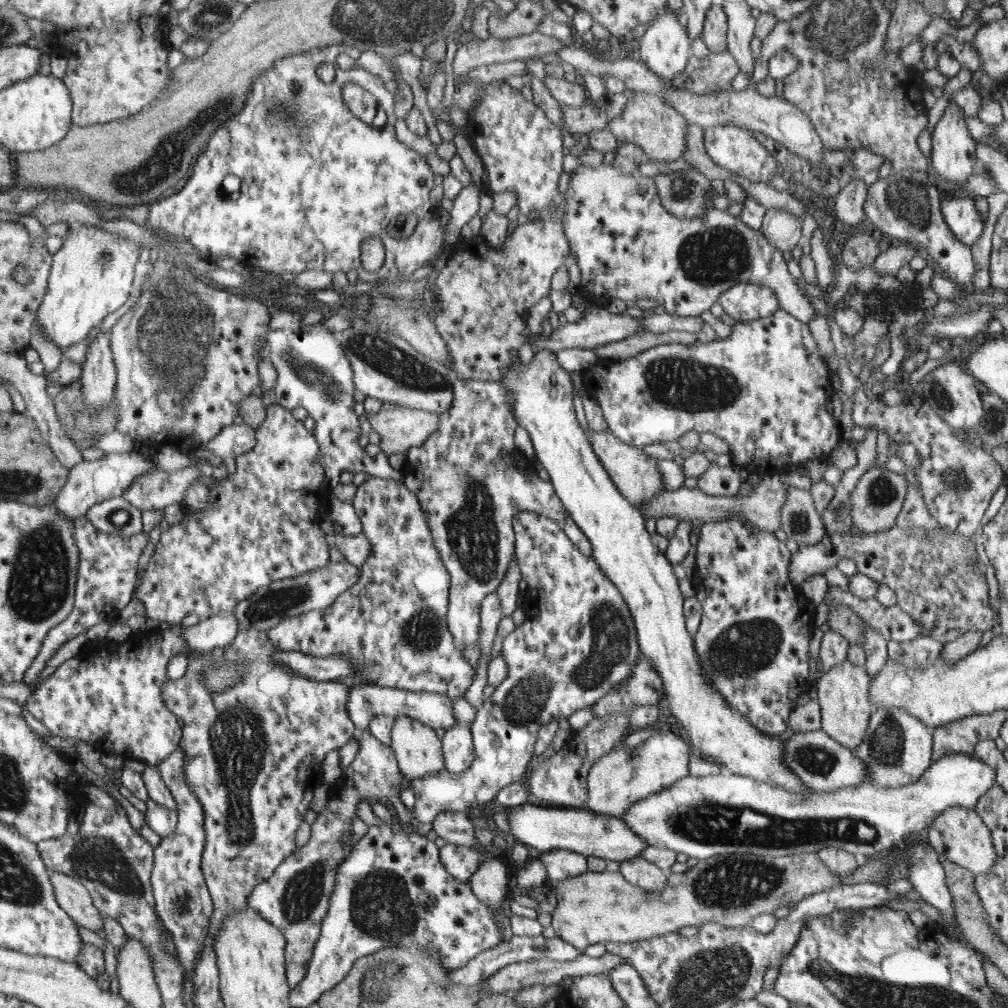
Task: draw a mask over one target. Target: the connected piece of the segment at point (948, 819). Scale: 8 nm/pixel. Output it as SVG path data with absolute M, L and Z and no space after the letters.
M962 806L946 808L930 824L928 841L940 858L948 859L950 862L970 870L975 876L990 872L990 868L996 864L996 854L990 829L974 808Z

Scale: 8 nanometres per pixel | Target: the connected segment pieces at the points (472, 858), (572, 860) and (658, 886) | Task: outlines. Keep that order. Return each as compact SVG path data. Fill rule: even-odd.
M446 843L441 850L442 864L461 881L468 881L484 862L484 851L474 849L474 846Z
M554 849L543 852L540 860L546 865L548 881L576 878L588 871L587 856L572 850Z
M642 856L622 861L619 872L630 884L650 892L662 892L669 880L663 869Z

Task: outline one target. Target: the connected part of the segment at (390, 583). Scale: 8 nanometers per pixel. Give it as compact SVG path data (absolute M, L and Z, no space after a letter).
M370 478L358 486L353 507L360 517L362 533L372 543L368 563L361 568L361 579L332 605L322 610L308 611L292 619L285 619L266 632L277 649L309 653L310 656L346 656L354 664L356 678L370 682L369 686L387 687L411 692L434 692L450 701L464 697L475 679L473 665L454 644L449 632L449 588L452 577L438 553L428 518L417 495L405 483L394 478Z

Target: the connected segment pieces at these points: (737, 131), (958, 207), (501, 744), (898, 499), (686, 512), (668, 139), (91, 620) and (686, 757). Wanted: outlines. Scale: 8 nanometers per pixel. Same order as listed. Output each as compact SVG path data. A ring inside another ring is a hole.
M732 125L709 127L704 130L704 146L708 156L720 168L728 168L752 182L771 184L772 178L779 172L777 161L758 140L753 138L752 133L744 128Z
M958 194L944 195L941 201L941 214L949 231L969 247L980 238L985 224L974 201L975 197L972 195Z
M524 511L517 512L513 528L516 530L515 558L521 580L528 583L530 596L536 600L536 610L528 616L528 626L538 630L522 630L520 626L503 639L501 652L509 664L509 671L494 694L477 710L470 726L476 758L469 768L462 773L438 771L418 780L408 780L403 776L400 796L406 808L413 812L416 824L430 824L434 816L445 810L466 812L468 808L493 800L498 791L517 781L526 772L526 766L534 756L534 746L542 724L548 724L550 720L568 719L574 712L591 707L612 690L617 690L619 684L632 675L632 667L640 656L637 628L625 598L601 572L593 557L586 557L580 552L581 549L569 539L564 527L537 512ZM416 792L424 810L418 808Z
M870 467L860 476L856 488L850 494L854 524L866 533L882 532L893 527L896 525L896 518L902 508L907 492L908 480L906 476L888 469Z
M768 474L762 476L762 480L756 485L756 489L750 495L744 497L717 497L702 492L698 487L679 488L676 490L662 490L658 496L648 500L646 504L638 506L642 515L654 517L676 517L678 520L702 520L703 523L718 522L718 520L728 520L730 516L742 516L742 520L748 520L756 528L765 529L766 532L776 532L780 530L780 512L782 506L786 504L787 485L780 481L779 475Z
M637 92L620 117L612 122L606 121L605 130L614 134L618 141L637 145L645 155L646 161L674 162L683 158L686 152L688 126L688 120L658 96Z
M146 510L142 514L143 530L136 534L114 535L102 532L90 522L86 516L80 516L74 520L74 537L77 538L78 548L80 548L80 563L77 571L76 585L76 606L70 611L69 617L57 625L48 633L48 638L44 640L41 654L37 656L32 666L25 672L23 682L30 685L35 682L36 676L45 670L46 663L54 658L58 650L65 646L66 642L76 636L86 633L88 628L98 625L98 622L106 621L106 616L112 612L120 612L128 606L132 600L132 592L136 585L136 566L138 560L150 541L150 531L155 526L160 526L164 520L163 510Z
M668 728L634 748L621 744L600 756L589 772L589 802L586 803L586 809L600 816L622 819L622 814L626 814L633 804L664 791L690 774L690 746L692 744L683 734Z

